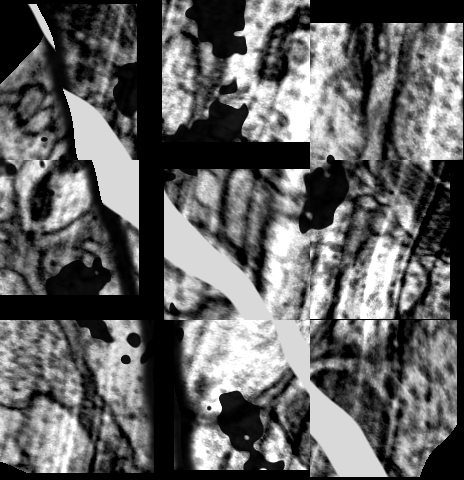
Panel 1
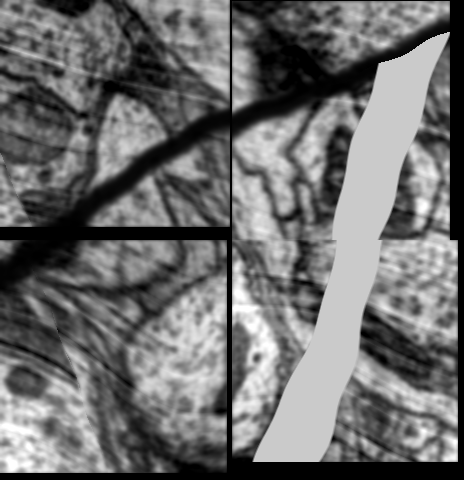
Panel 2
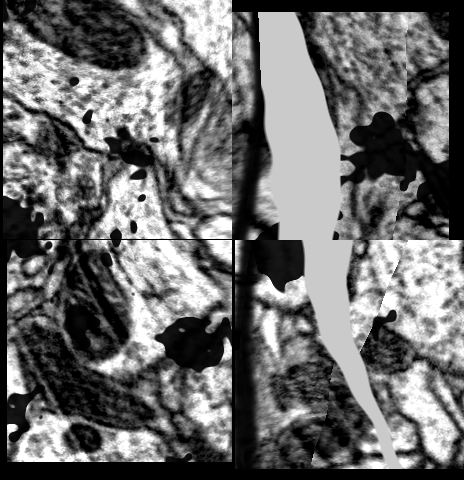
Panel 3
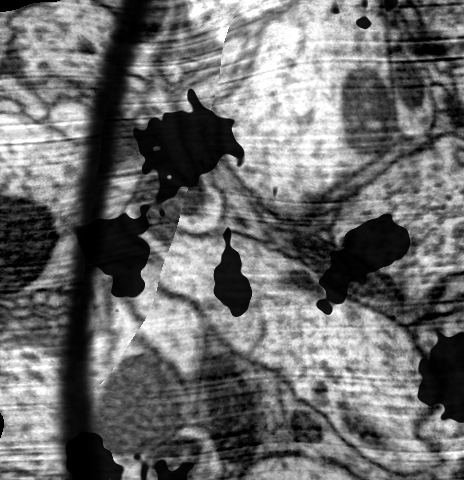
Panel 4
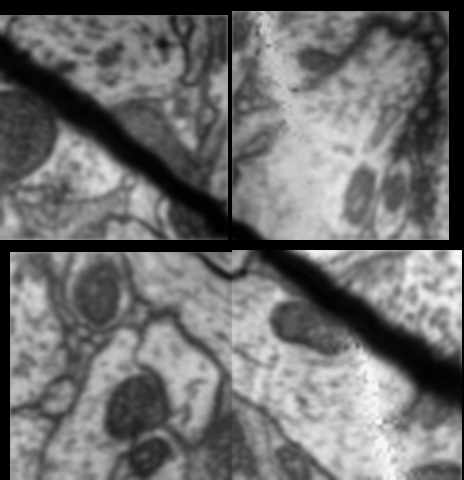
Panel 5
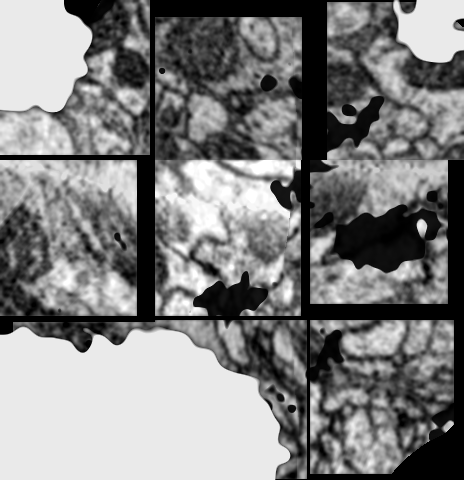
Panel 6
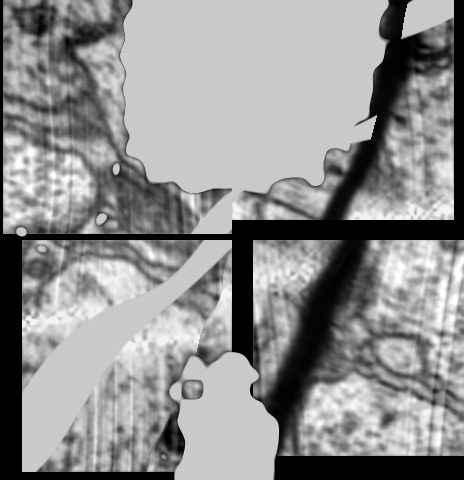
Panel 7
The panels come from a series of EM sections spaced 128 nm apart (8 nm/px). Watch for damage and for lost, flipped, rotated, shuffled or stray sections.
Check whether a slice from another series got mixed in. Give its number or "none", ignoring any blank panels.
6

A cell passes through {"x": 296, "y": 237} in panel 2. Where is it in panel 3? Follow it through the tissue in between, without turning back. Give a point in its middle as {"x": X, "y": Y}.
{"x": 358, "y": 241}

